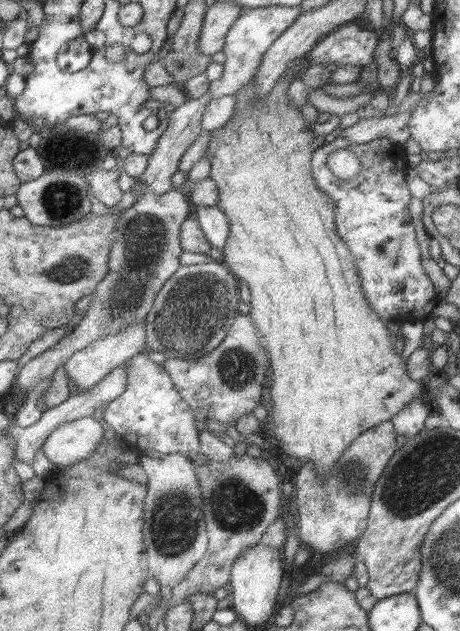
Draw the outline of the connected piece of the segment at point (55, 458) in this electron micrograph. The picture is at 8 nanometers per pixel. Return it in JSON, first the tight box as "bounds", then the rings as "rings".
{"bounds":[42,417,105,467],"rings":[[[82,417],[59,426],[45,441],[42,450],[53,465],[69,467],[91,457],[103,437],[105,425],[101,420]]]}

